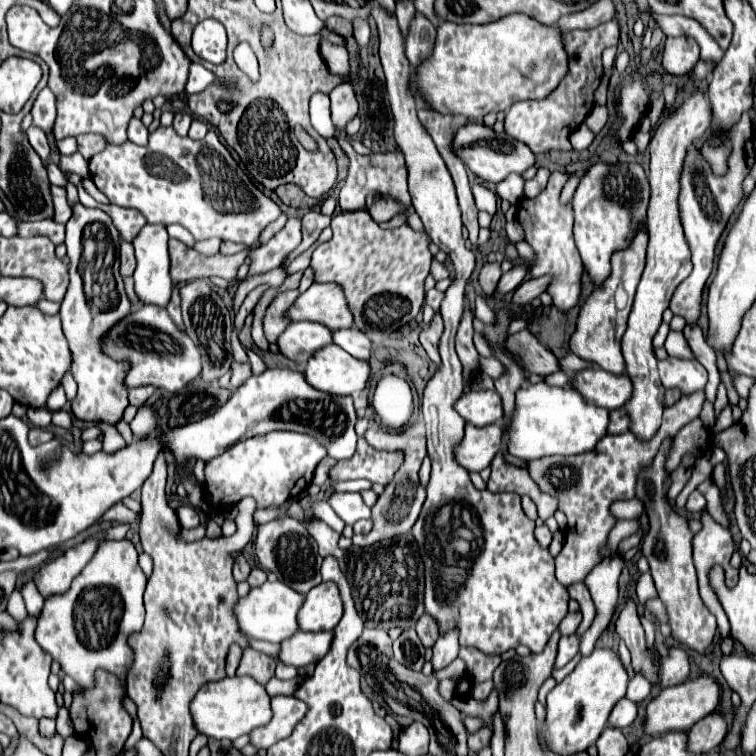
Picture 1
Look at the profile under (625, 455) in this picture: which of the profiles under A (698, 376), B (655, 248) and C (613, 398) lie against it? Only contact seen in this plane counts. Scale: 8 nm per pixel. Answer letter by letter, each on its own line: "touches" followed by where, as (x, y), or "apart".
A: touches (693, 391)
B: touches (654, 434)
C: apart

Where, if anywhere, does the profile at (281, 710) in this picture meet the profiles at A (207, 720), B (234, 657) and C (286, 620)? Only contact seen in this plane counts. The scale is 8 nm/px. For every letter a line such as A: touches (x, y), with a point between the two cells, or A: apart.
A: touches (270, 718)
B: apart
C: apart

